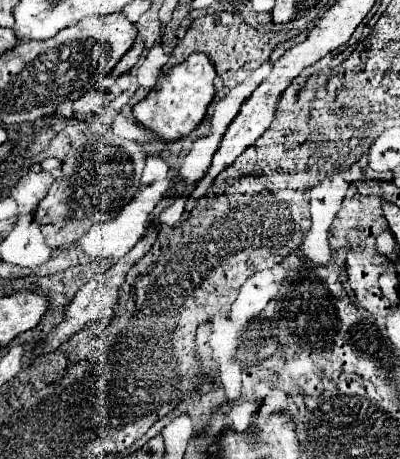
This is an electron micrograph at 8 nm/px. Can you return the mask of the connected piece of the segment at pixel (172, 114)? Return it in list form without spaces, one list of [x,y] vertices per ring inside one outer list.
[[[192,53],[184,63],[174,65],[168,73],[160,75],[156,87],[148,93],[148,97],[134,105],[132,113],[152,133],[160,137],[166,145],[178,141],[180,137],[190,135],[206,117],[206,111],[216,95],[216,69],[204,53]]]

